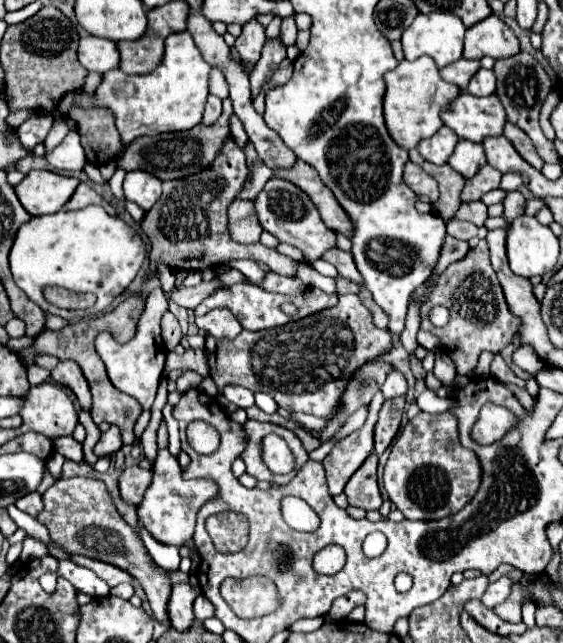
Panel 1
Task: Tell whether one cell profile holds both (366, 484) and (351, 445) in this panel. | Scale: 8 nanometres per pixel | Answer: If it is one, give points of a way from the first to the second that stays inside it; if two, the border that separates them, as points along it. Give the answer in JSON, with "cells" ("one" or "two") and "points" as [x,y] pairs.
{"cells":"two","points":[[343,492],[352,474],[362,466],[364,460],[373,451]]}

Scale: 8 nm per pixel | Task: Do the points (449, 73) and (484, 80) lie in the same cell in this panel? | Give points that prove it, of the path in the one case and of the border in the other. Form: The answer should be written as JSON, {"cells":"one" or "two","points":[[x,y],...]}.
{"cells":"two","points":[[466,91],[466,88],[468,87],[470,80],[474,77],[474,74],[478,73],[478,70],[481,68]]}

